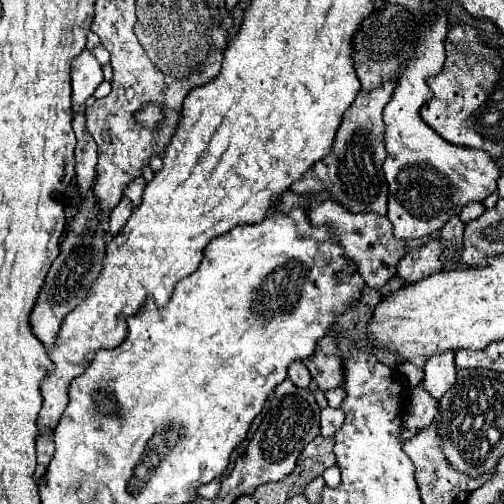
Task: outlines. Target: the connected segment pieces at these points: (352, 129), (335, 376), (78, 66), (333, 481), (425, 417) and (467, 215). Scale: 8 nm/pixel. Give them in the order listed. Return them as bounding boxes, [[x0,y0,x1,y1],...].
[[291,81,395,213],[307,349,343,391],[71,50,103,105],[323,465,341,489],[403,385,439,431],[461,203,485,221]]

